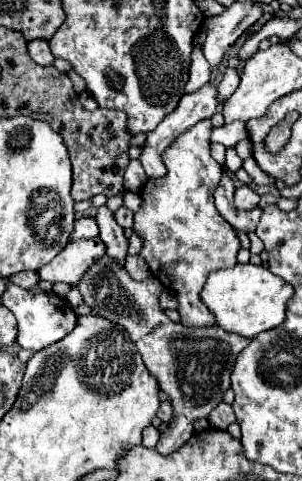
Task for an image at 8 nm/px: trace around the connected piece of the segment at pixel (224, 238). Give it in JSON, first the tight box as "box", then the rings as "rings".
{"box":[133,119,241,327],"rings":[[[203,119],[189,131],[181,133],[165,149],[163,163],[167,167],[167,175],[163,175],[161,179],[149,179],[143,185],[143,191],[141,191],[143,205],[135,213],[135,223],[133,223],[133,231],[143,239],[143,249],[139,255],[149,263],[151,273],[167,289],[169,287],[175,289],[177,301],[179,301],[177,311],[179,311],[181,323],[189,325],[189,327],[213,327],[215,325],[215,315],[203,305],[203,299],[199,299],[199,293],[203,291],[205,279],[211,271],[237,265],[237,253],[241,249],[235,229],[231,225],[227,225],[227,221],[223,221],[223,217],[219,215],[219,211],[215,209],[215,203],[213,203],[213,191],[217,189],[217,185],[221,181],[223,167],[209,153],[209,135],[211,135],[211,121]]]}

